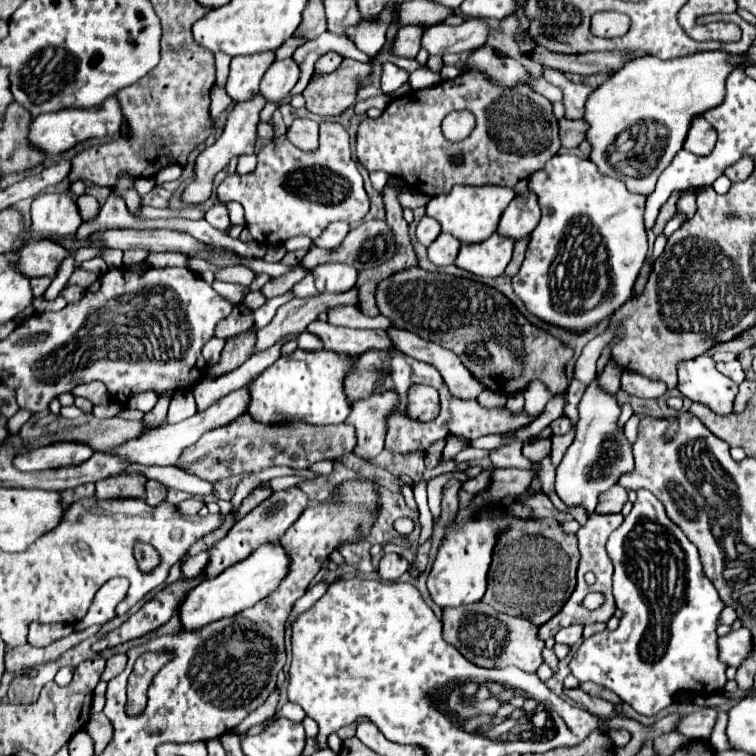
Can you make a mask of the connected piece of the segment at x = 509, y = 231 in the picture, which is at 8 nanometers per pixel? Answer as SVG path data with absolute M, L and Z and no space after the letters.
M526 189L522 195L516 195L510 201L510 205L500 217L496 233L520 241L522 237L528 237L534 231L538 221L540 221L540 207L536 195Z

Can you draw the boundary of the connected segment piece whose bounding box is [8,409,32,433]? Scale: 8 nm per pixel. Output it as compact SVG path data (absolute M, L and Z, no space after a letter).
M20 409L12 419L8 419L8 425L10 425L10 431L12 433L18 433L20 431L20 427L28 421L32 417L32 413L30 411L26 411L26 409Z

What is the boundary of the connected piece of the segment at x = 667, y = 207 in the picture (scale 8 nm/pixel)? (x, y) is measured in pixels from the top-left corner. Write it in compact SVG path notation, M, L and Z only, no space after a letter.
M674 191L674 193L670 195L670 199L662 205L662 209L660 209L660 213L658 213L658 219L656 219L656 225L654 225L654 233L656 233L656 235L662 233L664 225L668 223L668 219L676 213L676 201L678 201L678 197L680 197L680 191Z

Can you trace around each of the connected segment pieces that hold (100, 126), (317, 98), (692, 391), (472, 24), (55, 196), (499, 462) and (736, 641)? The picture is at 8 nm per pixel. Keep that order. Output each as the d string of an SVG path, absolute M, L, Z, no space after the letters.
M112 97L112 99L106 99L100 107L62 109L62 111L34 117L30 123L30 129L28 129L28 141L34 145L34 149L42 151L46 157L56 157L86 139L114 137L120 131L120 119L122 119L122 111L120 111L118 99Z
M344 59L336 73L312 77L302 93L306 99L306 109L322 117L344 113L354 105L358 87L370 71L372 67L368 63Z
M700 355L678 365L678 391L692 401L708 405L712 411L726 415L732 411L738 385L716 369L710 355Z
M466 19L462 25L438 23L424 29L422 49L430 55L446 53L468 53L476 47L482 47L488 37L488 23L482 19Z
M42 193L32 203L30 229L44 239L56 243L56 237L70 237L80 223L78 207L68 193Z
M512 441L508 447L500 447L492 451L490 461L494 467L520 467L520 469L530 469L532 461L522 455L522 441Z
M746 627L738 631L730 631L718 639L718 655L722 657L722 663L738 667L742 659L750 653L752 641L750 641L750 631Z

